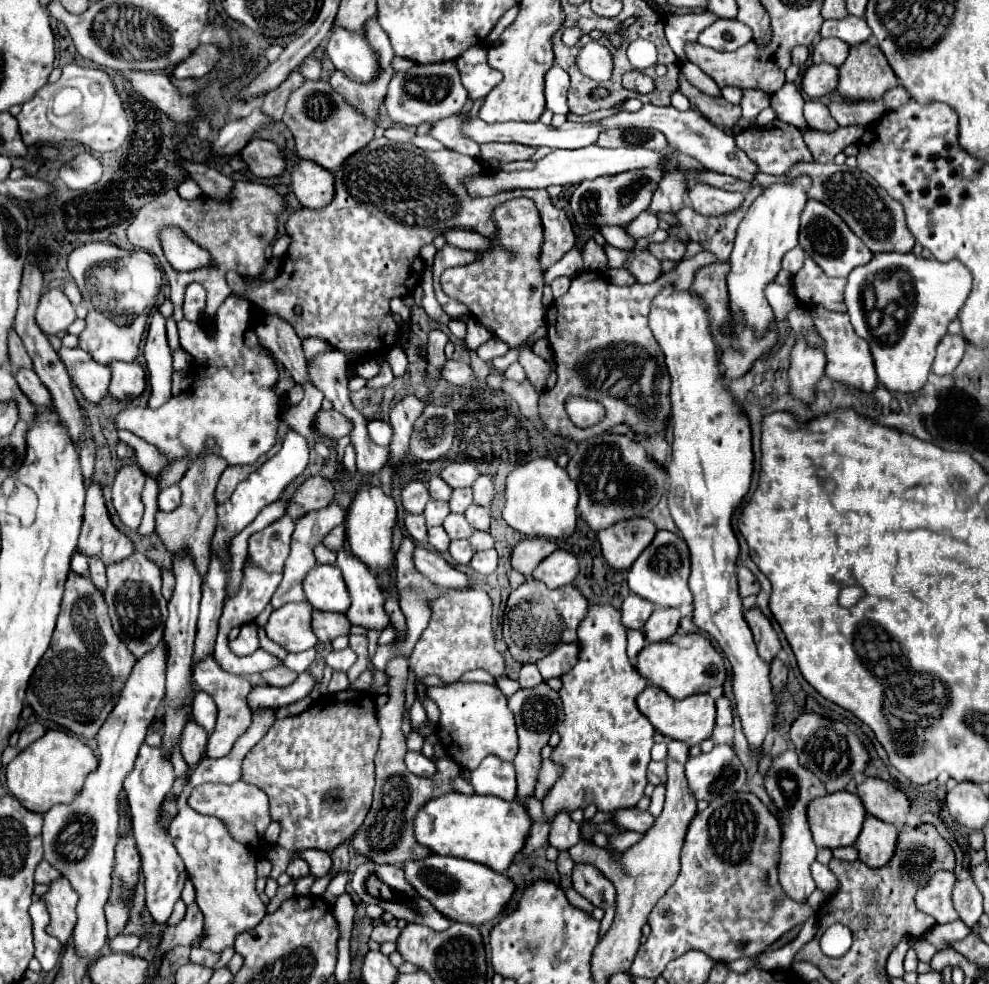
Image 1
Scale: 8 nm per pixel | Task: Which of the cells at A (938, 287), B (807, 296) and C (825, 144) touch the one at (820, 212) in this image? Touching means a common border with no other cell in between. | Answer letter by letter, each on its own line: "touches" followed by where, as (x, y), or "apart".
A: touches (860, 265)
B: touches (823, 270)
C: apart

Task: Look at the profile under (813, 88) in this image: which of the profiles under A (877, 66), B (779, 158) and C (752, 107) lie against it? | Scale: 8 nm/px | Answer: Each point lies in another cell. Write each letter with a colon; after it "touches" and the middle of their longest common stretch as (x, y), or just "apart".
A: touches (837, 79)
B: apart
C: apart

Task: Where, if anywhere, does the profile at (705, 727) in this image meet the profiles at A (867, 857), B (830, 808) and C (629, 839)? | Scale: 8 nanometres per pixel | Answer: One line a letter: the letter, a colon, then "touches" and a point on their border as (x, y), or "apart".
A: apart
B: apart
C: apart

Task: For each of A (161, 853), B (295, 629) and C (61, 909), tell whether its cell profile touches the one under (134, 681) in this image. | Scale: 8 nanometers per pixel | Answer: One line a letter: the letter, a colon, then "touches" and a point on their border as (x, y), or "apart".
A: touches (133, 766)
B: apart
C: touches (77, 901)

